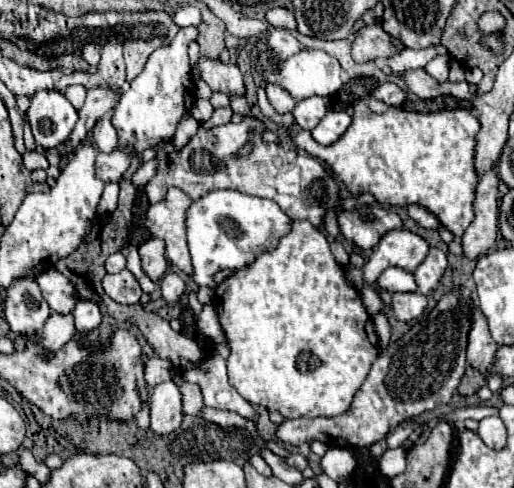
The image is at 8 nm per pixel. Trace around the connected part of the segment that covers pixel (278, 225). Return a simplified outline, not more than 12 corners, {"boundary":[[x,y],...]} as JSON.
{"boundary":[[214,189],[192,201],[194,281],[248,265],[288,233],[262,197]]}

